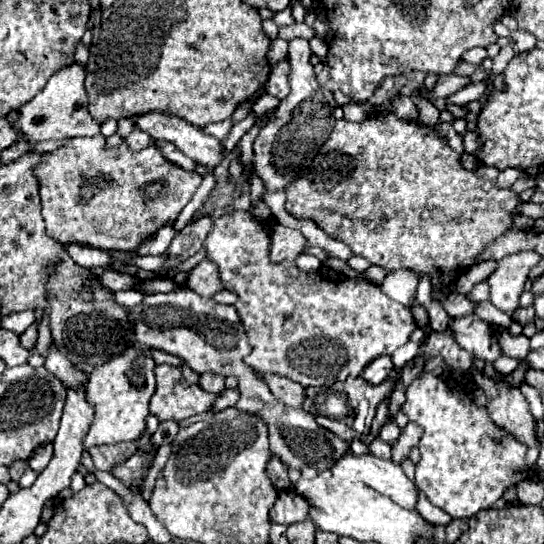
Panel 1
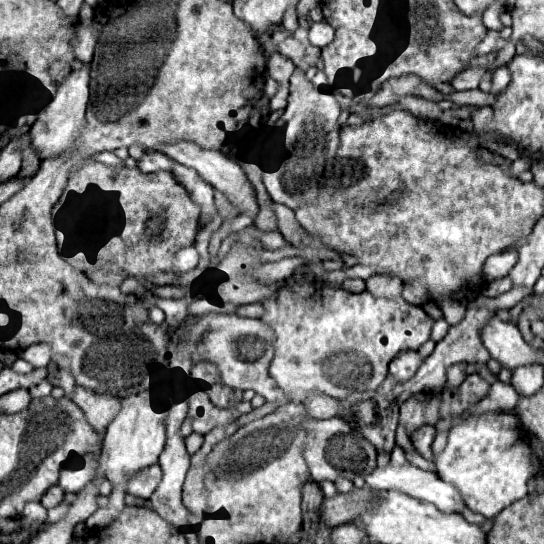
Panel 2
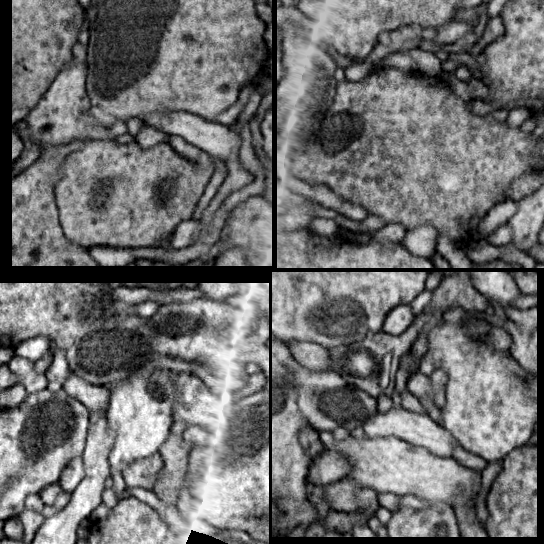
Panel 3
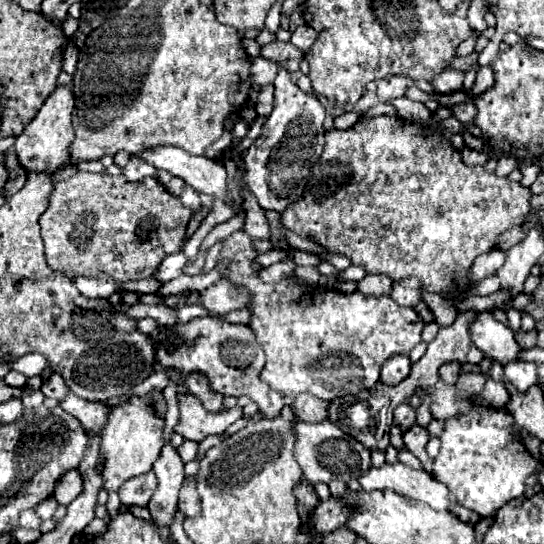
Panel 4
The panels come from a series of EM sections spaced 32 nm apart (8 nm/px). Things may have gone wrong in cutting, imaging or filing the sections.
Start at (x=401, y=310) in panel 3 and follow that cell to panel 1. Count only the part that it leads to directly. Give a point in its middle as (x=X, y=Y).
(x=376, y=373)

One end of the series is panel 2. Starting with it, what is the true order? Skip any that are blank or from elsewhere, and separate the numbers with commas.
2, 4, 3, 1

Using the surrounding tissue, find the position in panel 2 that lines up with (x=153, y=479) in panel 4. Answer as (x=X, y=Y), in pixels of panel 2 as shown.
(x=158, y=471)

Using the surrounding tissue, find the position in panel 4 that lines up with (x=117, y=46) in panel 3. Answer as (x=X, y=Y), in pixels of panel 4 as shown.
(x=103, y=78)

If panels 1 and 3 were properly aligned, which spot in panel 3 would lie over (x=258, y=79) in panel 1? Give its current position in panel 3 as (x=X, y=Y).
(x=258, y=62)

